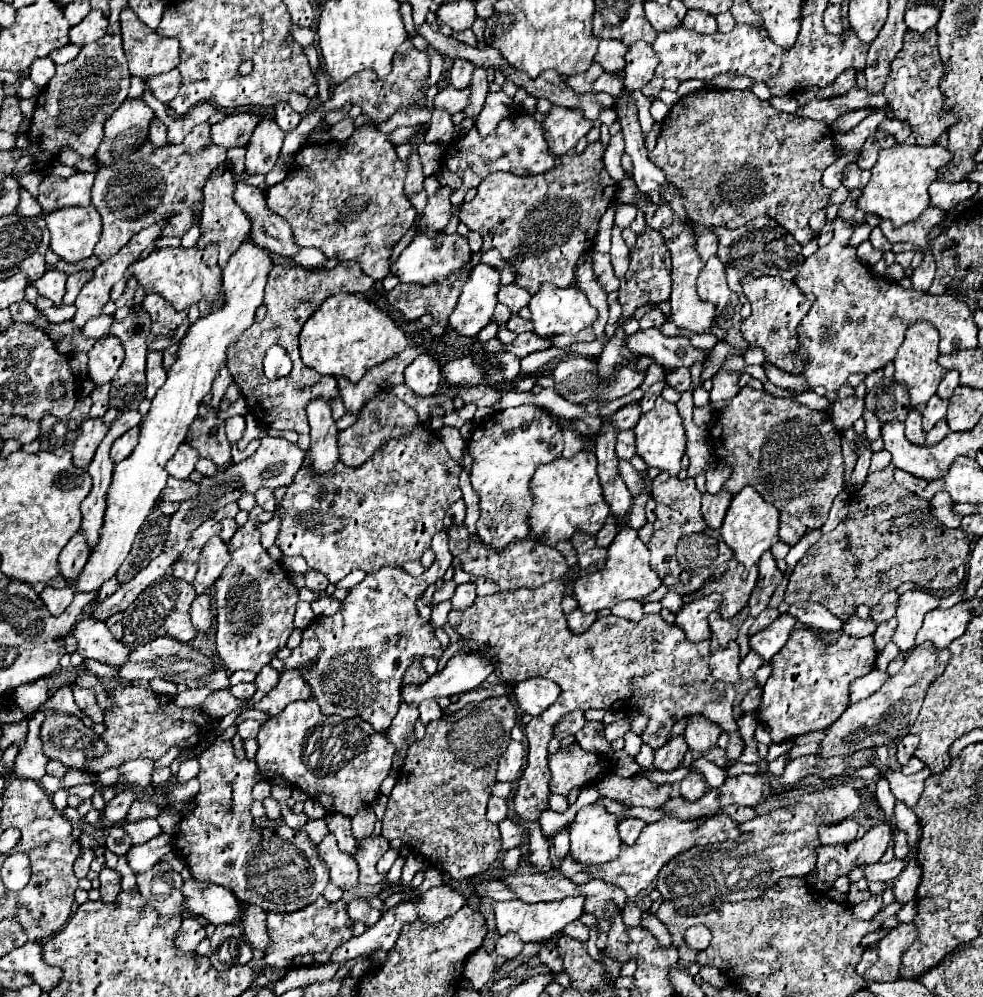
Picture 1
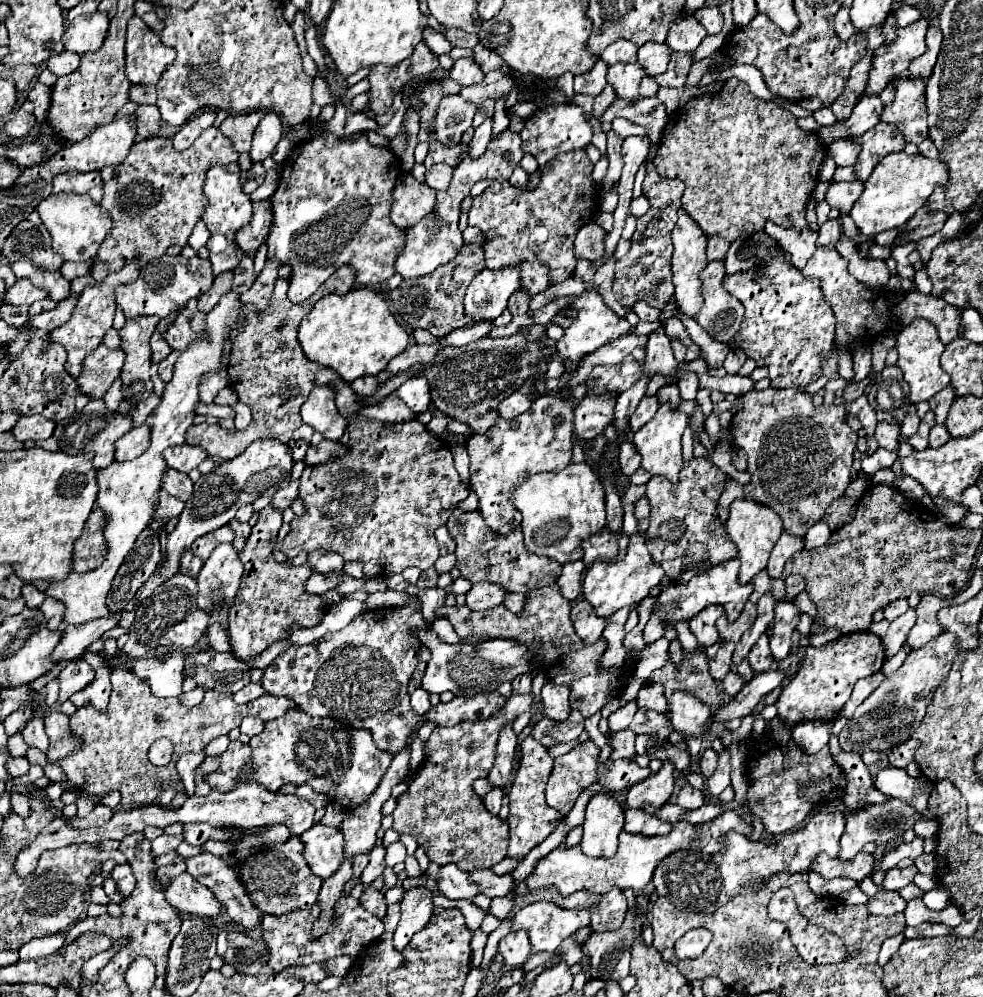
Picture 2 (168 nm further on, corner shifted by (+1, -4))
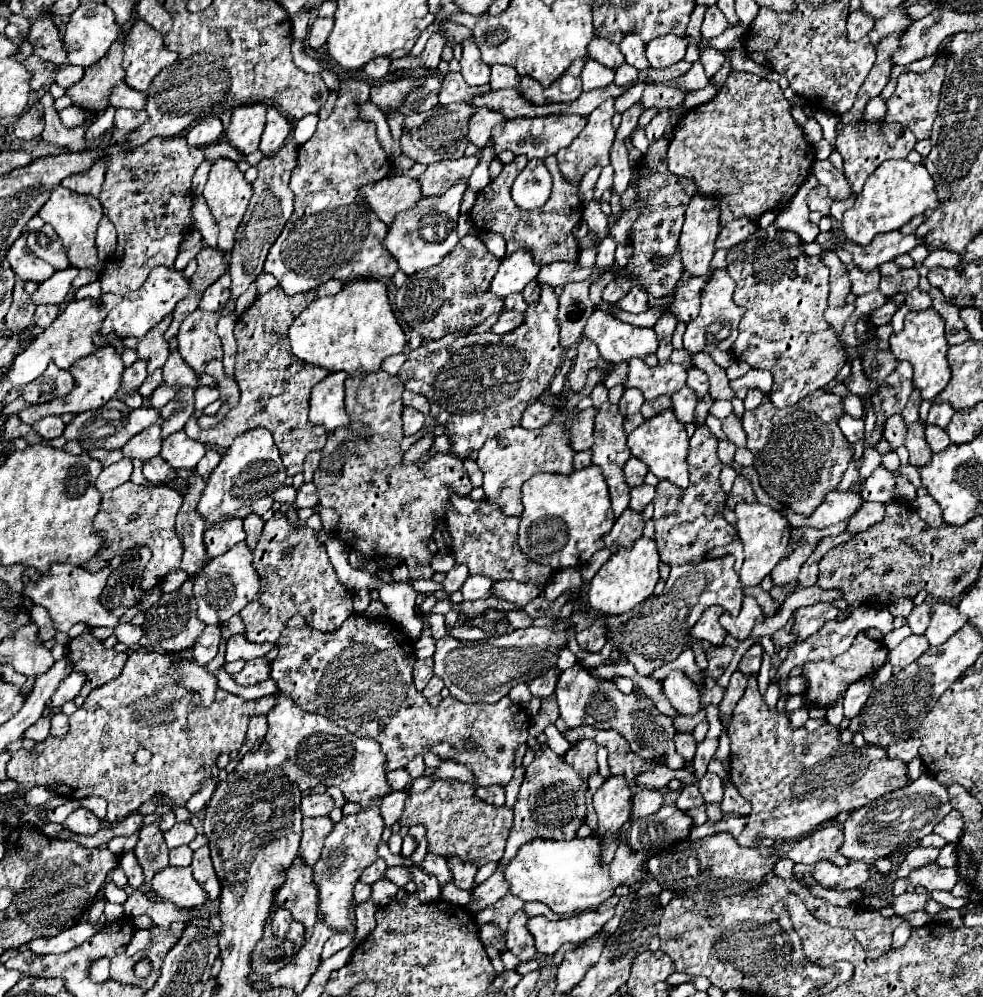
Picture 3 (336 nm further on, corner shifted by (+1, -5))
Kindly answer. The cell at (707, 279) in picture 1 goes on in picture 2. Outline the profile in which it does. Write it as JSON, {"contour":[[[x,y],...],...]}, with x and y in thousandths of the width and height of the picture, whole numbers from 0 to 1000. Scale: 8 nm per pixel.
{"contour":[[[731,261],[721,263],[713,271],[717,305],[709,313],[707,321],[729,343],[744,343],[744,339],[752,331],[756,319],[756,307],[736,289],[736,277],[738,277],[738,267]]]}

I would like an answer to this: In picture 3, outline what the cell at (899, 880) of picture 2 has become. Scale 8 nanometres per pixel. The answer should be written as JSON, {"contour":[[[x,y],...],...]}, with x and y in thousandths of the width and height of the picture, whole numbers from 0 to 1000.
{"contour":[[[947,866],[947,868],[941,868],[941,870],[933,870],[929,872],[923,880],[921,880],[923,888],[939,888],[945,896],[949,892],[959,892],[959,894],[967,894],[969,888],[976,884],[976,878],[974,878],[974,870],[965,870],[965,872],[959,872],[955,870],[953,866]]]}

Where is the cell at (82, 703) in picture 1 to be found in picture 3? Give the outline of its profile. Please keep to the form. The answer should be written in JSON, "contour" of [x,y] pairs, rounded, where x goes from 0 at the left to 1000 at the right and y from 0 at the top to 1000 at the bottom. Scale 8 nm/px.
{"contour":[[[91,631],[78,641],[72,641],[70,647],[78,647],[78,655],[80,655],[76,659],[76,673],[84,673],[89,677],[84,691],[74,701],[76,707],[82,709],[95,691],[121,679],[130,657],[126,654],[119,654],[117,651],[107,651],[101,641],[91,637]]]}

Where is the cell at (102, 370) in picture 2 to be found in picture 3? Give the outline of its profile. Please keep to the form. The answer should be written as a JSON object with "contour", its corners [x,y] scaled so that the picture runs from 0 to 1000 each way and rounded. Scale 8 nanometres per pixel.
{"contour":[[[103,348],[99,350],[97,354],[80,360],[78,364],[74,364],[74,368],[70,370],[70,374],[74,376],[76,380],[76,390],[64,398],[64,400],[54,400],[52,404],[44,404],[44,406],[27,406],[25,410],[21,410],[17,414],[17,418],[27,424],[27,426],[34,426],[38,420],[42,418],[48,418],[48,416],[62,416],[62,414],[84,414],[84,412],[97,412],[101,410],[103,406],[107,406],[121,390],[121,382],[123,382],[123,376],[125,376],[125,362],[123,362],[123,356],[119,354],[117,348]]]}

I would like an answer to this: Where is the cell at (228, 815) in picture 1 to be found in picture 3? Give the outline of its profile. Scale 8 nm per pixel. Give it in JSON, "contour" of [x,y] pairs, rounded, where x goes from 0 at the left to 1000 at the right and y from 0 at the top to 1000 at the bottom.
{"contour":[[[304,860],[290,872],[290,886],[280,894],[280,908],[286,912],[292,912],[298,922],[306,924],[312,932],[312,940],[318,934],[318,928],[322,924],[322,888],[318,886],[318,874],[316,870],[310,870],[310,864]]]}

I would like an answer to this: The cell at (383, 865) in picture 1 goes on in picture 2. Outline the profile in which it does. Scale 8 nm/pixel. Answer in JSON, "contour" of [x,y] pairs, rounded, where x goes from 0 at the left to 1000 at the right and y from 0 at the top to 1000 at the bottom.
{"contour":[[[400,845],[398,849],[394,849],[394,861],[392,861],[394,869],[402,869],[402,867],[410,865],[412,859],[414,859],[414,855],[412,855],[412,849],[408,845]]]}

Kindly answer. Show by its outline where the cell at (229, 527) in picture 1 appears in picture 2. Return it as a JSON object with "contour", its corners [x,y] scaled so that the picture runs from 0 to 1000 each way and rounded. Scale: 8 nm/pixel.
{"contour":[[[243,522],[233,524],[233,528],[239,532],[239,544],[237,544],[237,548],[245,554],[249,550],[249,544],[251,544],[253,536],[255,536],[255,528],[249,526],[249,524],[243,524]]]}

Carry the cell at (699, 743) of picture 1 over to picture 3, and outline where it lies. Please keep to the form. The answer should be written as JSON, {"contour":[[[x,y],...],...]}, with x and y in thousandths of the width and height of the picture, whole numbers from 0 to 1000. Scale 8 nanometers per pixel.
{"contour":[[[685,673],[674,683],[674,695],[691,717],[709,717],[713,713],[711,691],[693,673]]]}

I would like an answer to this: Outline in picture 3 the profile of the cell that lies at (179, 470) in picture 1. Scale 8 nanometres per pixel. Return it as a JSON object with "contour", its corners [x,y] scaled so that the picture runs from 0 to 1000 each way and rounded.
{"contour":[[[180,432],[172,436],[164,448],[164,458],[180,470],[198,470],[198,466],[209,456],[209,446],[196,442],[188,436],[188,432]]]}

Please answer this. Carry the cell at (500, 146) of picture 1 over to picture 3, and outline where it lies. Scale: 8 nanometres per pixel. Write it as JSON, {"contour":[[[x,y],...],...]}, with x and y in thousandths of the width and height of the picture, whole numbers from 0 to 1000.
{"contour":[[[469,180],[459,190],[455,190],[451,196],[445,198],[430,198],[420,210],[406,214],[396,228],[396,234],[390,242],[392,250],[404,260],[406,270],[414,276],[432,272],[445,264],[451,262],[455,254],[461,252],[461,248],[467,244],[465,237],[465,218],[468,216],[471,194],[475,190],[475,180]]]}

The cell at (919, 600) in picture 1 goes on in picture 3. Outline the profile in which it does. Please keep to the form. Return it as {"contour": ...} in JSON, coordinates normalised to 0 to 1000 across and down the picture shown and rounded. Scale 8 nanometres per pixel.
{"contour":[[[949,603],[949,617],[947,625],[941,633],[941,639],[947,647],[961,645],[972,633],[976,633],[984,625],[982,617],[976,617],[972,607],[961,603]]]}

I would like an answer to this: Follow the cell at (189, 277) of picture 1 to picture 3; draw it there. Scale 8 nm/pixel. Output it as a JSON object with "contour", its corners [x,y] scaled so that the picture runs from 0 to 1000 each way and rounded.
{"contour":[[[156,268],[152,274],[148,286],[143,286],[139,292],[133,292],[131,296],[125,298],[125,302],[111,312],[103,326],[103,336],[109,336],[117,332],[121,338],[135,336],[135,338],[145,338],[154,328],[158,328],[168,316],[172,316],[180,302],[188,300],[192,296],[192,280],[186,276],[186,272],[180,272],[178,268]]]}

